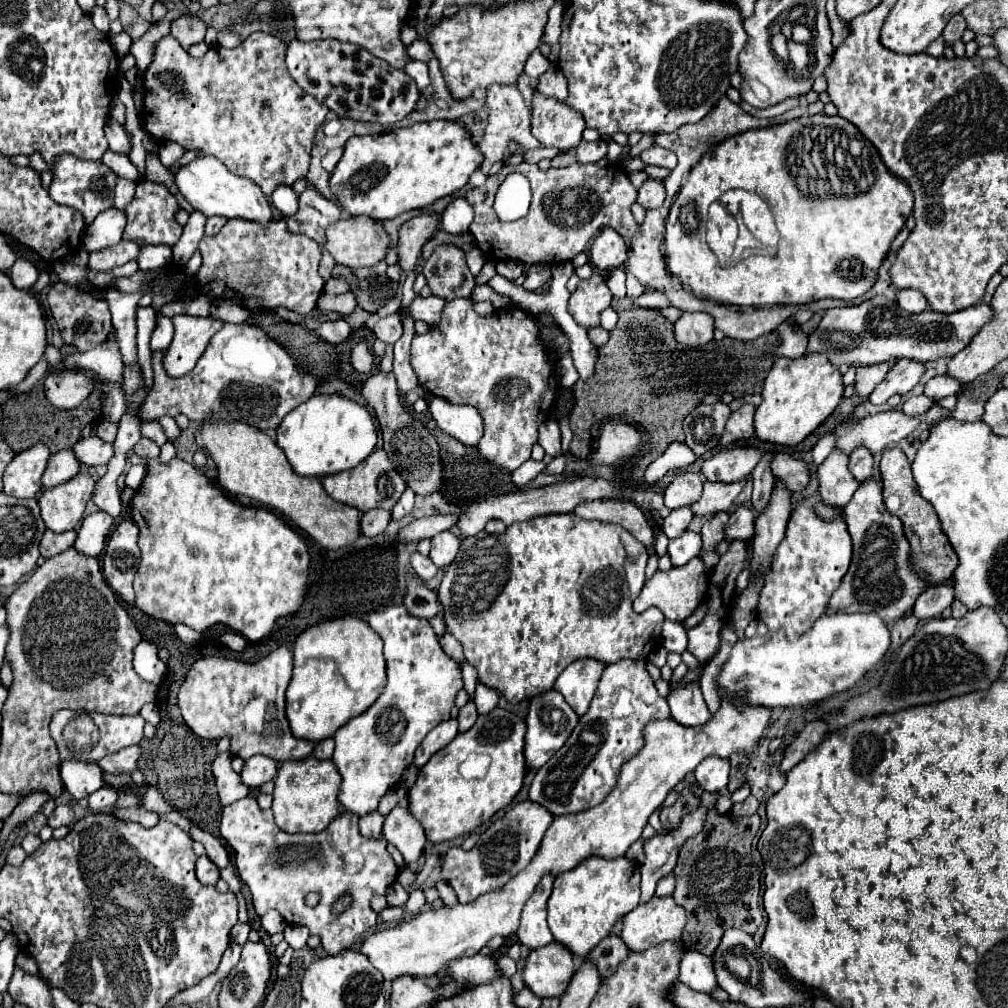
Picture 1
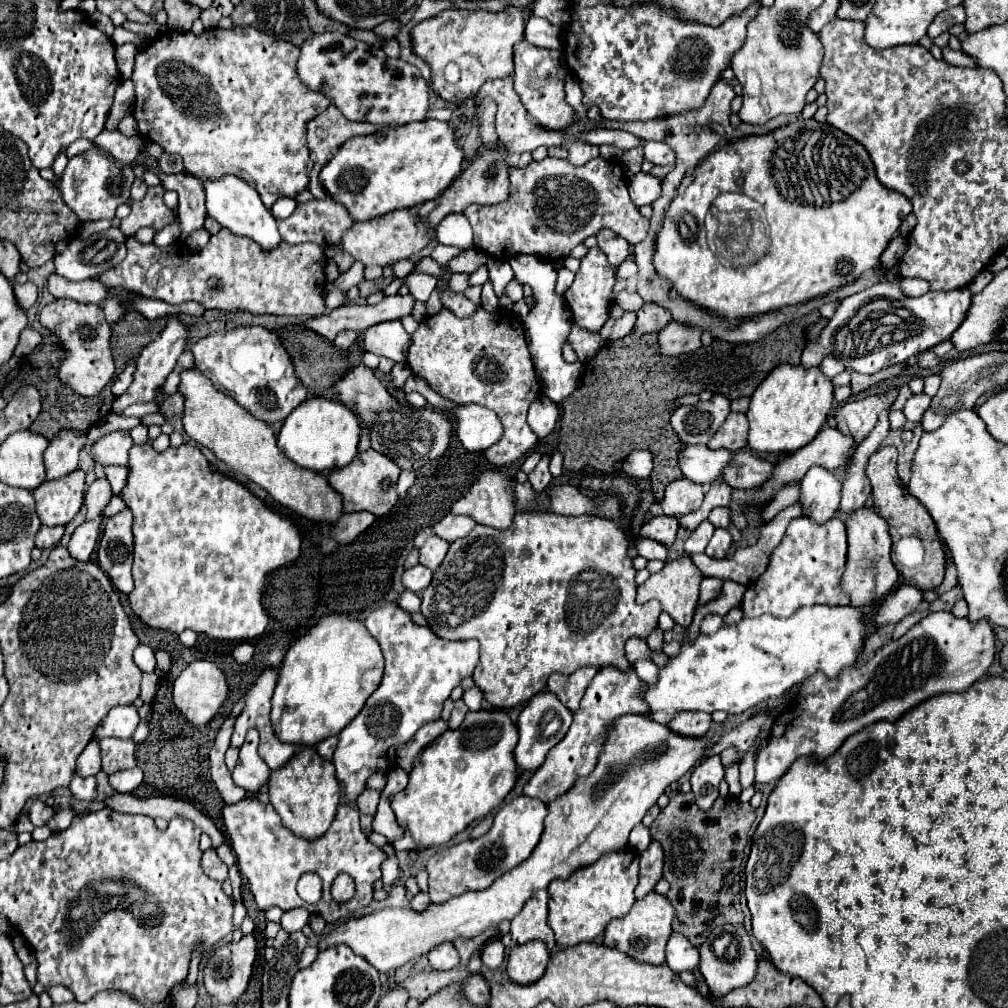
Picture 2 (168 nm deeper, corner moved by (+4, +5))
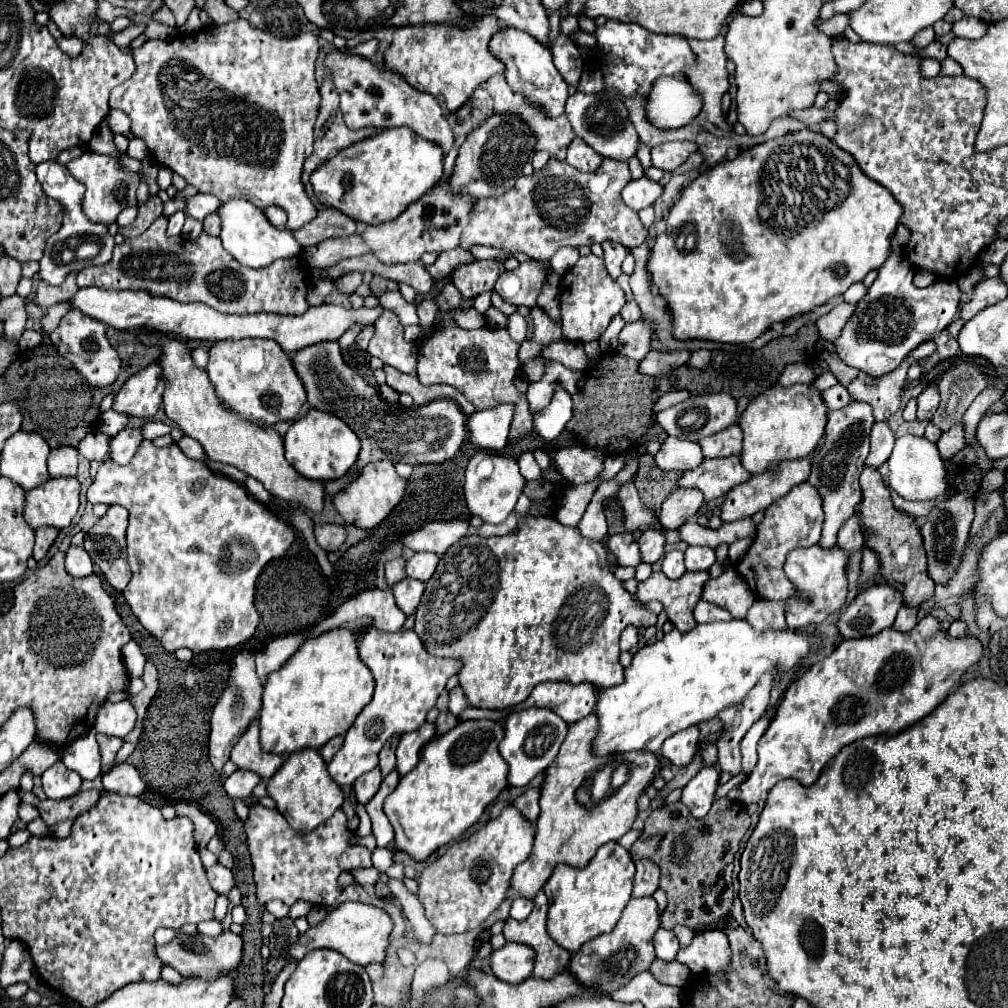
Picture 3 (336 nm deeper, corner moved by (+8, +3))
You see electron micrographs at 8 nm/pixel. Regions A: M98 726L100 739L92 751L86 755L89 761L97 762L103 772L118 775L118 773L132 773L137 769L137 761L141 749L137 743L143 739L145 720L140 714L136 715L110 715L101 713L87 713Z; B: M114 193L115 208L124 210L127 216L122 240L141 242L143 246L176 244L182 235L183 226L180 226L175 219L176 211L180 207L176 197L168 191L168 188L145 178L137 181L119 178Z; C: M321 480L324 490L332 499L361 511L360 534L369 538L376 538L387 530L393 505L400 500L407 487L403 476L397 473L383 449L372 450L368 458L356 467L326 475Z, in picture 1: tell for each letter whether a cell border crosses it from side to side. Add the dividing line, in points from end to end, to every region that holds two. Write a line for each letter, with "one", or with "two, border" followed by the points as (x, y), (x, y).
A: two, border (136, 744), (134, 743), (108, 754), (97, 762)
B: two, border (137, 181), (131, 200), (122, 209)
C: two, border (390, 510), (377, 507), (361, 514)

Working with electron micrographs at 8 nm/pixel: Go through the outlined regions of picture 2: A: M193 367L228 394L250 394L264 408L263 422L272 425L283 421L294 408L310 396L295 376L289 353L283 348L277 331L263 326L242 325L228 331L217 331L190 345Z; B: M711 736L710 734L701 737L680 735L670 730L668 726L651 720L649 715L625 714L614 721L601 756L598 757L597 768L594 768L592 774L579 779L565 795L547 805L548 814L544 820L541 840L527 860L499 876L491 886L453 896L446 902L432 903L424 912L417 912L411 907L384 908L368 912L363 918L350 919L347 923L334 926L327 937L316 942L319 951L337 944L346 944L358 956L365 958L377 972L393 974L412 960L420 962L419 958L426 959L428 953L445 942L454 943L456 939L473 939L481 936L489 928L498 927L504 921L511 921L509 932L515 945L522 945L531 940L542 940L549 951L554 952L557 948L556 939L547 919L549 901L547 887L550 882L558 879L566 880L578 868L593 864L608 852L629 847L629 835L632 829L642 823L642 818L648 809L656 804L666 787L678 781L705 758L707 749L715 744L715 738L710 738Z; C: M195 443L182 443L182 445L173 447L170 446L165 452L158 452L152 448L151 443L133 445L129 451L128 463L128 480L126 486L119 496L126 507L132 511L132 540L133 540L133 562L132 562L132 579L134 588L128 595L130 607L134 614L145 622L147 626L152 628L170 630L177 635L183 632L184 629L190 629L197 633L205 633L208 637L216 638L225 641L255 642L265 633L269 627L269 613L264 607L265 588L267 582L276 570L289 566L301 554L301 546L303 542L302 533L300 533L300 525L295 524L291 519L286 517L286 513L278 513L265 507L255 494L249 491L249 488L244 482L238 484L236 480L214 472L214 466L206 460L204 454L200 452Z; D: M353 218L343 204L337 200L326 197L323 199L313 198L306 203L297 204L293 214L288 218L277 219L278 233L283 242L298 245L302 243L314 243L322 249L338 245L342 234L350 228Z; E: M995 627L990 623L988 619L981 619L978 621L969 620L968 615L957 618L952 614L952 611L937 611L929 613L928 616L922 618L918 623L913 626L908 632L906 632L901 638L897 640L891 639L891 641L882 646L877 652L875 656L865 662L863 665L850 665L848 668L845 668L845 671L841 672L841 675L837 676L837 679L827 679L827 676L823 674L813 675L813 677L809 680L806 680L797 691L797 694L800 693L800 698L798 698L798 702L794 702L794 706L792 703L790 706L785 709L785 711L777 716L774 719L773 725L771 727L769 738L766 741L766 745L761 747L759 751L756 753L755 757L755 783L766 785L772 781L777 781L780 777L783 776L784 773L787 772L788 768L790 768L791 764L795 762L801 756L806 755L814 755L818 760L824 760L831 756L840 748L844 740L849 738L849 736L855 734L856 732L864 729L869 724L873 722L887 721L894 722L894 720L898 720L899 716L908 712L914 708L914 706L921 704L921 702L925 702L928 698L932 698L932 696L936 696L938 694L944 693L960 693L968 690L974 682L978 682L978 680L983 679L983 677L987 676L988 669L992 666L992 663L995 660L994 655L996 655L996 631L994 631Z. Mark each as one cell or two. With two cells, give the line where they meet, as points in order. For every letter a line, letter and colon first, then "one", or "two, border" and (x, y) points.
A: one
B: two, border (546, 889), (538, 889), (525, 902), (521, 910), (511, 921)
C: one
D: one
E: one

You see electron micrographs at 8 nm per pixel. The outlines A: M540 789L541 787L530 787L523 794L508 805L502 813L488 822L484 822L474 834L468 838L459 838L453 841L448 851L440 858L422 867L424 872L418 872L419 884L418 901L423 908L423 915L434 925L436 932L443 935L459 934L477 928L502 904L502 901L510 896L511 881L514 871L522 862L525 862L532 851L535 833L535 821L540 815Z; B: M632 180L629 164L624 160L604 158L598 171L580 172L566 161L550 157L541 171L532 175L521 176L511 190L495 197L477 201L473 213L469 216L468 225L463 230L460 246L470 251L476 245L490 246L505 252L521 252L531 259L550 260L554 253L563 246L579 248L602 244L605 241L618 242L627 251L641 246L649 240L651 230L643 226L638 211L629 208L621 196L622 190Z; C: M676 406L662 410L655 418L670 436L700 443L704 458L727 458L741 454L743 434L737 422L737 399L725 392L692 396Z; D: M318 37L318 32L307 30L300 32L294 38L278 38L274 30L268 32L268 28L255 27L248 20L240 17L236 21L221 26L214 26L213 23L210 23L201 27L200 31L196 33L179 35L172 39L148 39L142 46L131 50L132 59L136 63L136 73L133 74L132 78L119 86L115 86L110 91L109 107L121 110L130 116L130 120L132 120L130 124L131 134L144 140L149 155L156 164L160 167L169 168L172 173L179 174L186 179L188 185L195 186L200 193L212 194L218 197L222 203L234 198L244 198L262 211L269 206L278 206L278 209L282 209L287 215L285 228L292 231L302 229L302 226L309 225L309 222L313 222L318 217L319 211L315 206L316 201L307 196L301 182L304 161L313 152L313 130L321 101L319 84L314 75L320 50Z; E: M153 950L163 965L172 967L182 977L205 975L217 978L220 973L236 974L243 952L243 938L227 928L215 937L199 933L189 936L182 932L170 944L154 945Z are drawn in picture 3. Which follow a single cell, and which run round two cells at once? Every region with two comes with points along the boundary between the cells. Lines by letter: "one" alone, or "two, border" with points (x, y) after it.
A: two, border (512, 805), (527, 821), (533, 822)
B: one
C: two, border (736, 423), (734, 422), (722, 431), (705, 435), (698, 441)
D: one
E: one

